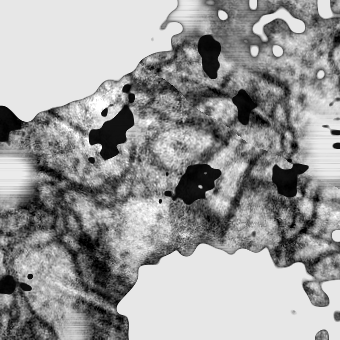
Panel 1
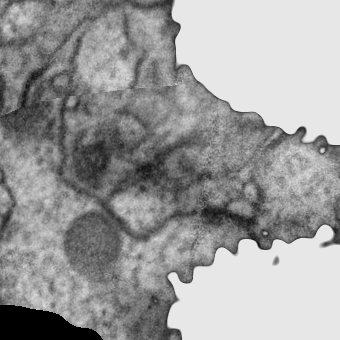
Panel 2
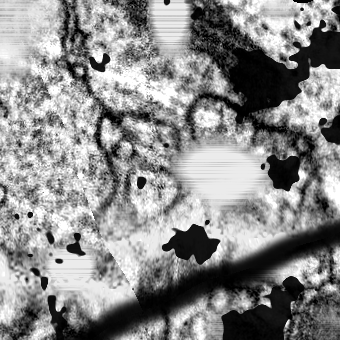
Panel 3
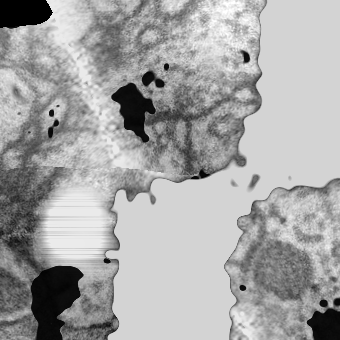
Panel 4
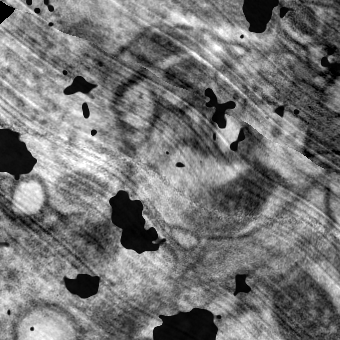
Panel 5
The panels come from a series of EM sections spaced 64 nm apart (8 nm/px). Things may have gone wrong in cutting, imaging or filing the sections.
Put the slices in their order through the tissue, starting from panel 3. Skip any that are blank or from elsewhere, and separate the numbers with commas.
3, 1, 2, 4, 5

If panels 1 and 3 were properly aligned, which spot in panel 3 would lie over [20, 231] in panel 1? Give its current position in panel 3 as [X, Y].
[29, 335]

